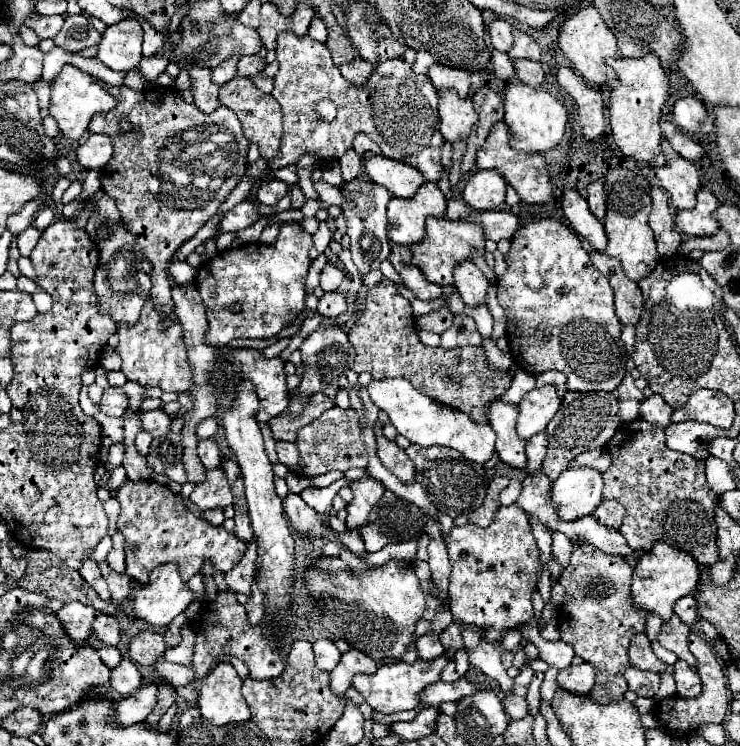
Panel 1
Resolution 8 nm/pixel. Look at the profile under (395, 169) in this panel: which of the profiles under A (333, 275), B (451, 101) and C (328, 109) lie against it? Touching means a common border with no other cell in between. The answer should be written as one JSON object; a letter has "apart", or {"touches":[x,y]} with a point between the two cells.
{"A":"apart","B":"apart","C":"apart"}

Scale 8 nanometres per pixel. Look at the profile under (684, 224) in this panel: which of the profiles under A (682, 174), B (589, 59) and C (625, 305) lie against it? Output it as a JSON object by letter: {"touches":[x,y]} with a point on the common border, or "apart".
{"A":{"touches":[695,202]},"B":"apart","C":"apart"}

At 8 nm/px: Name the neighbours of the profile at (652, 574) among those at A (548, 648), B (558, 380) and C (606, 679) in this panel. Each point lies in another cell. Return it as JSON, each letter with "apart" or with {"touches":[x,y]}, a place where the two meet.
{"A":"apart","B":"apart","C":{"touches":[632,595]}}

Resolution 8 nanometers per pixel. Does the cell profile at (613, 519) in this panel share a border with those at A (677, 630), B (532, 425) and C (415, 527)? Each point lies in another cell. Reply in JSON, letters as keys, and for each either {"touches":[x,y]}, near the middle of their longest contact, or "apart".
{"A":"apart","B":"apart","C":"apart"}

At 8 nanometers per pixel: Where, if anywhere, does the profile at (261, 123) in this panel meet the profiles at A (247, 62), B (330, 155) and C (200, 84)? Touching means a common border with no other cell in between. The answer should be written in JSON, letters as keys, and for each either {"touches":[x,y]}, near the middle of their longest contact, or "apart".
{"A":{"touches":[243,76]},"B":{"touches":[281,125]},"C":{"touches":[217,96]}}

